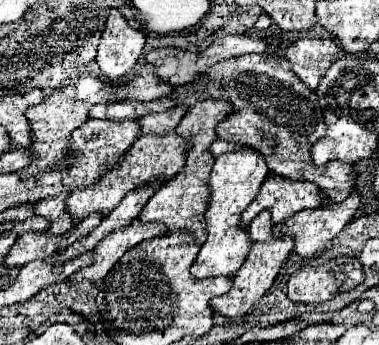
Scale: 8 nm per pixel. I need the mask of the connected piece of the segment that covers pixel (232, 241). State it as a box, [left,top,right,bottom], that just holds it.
[190,148,268,278]

